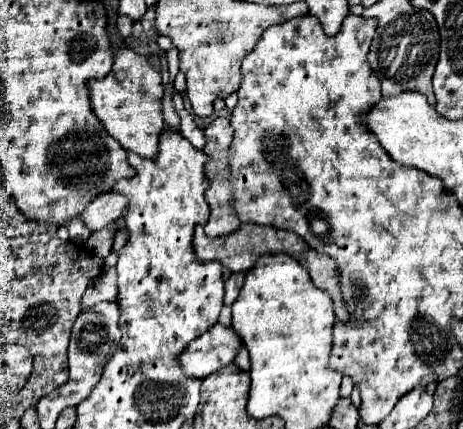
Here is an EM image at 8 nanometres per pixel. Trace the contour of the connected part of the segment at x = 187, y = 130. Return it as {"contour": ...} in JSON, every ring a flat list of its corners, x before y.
{"contour":[[174,92,174,104,176,104,176,112,178,112,180,118,182,118,182,130,180,130,180,134,182,134,194,148,204,150,204,146,206,146,204,132,194,124,192,116,184,110,184,106,182,106,182,98,178,96,178,92]]}

